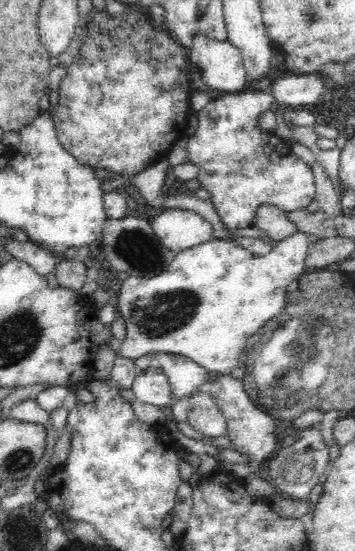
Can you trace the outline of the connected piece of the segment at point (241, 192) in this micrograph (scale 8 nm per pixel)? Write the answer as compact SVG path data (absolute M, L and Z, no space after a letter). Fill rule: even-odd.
M250 88L248 90L238 92L238 93L217 93L210 101L206 104L204 108L202 108L197 113L198 125L196 127L196 131L188 139L188 162L192 163L196 167L196 175L194 178L197 178L201 183L202 187L206 189L210 194L210 203L213 209L217 212L217 215L222 222L230 229L243 229L244 227L253 226L254 219L257 215L257 211L260 207L265 206L266 204L274 205L276 207L280 207L283 211L294 212L299 210L305 210L306 205L308 203L312 203L312 200L315 199L316 193L316 182L313 174L312 168L308 163L304 163L302 159L300 159L290 147L288 147L285 143L286 140L279 138L275 132L272 131L260 131L259 127L257 127L258 118L261 113L264 113L266 110L273 109L275 107L274 98L268 92Z

